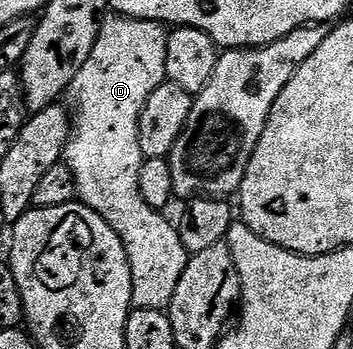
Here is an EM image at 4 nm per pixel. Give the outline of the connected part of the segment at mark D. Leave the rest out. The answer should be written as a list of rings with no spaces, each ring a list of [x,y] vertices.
[[[123,16],[105,17],[100,24],[98,40],[90,56],[86,56],[86,64],[78,68],[78,76],[74,76],[70,87],[70,110],[74,117],[72,134],[62,159],[70,172],[74,172],[77,199],[98,212],[98,216],[102,216],[102,220],[106,220],[106,224],[118,232],[118,240],[122,240],[122,248],[126,248],[126,256],[130,260],[132,305],[138,310],[167,311],[174,288],[178,288],[178,280],[182,280],[182,272],[186,272],[190,257],[180,239],[179,229],[173,223],[171,226],[161,211],[150,208],[150,204],[142,200],[142,192],[138,192],[138,172],[142,172],[145,159],[138,144],[138,120],[150,92],[154,92],[154,88],[166,80],[168,36],[169,31],[158,22]]]

